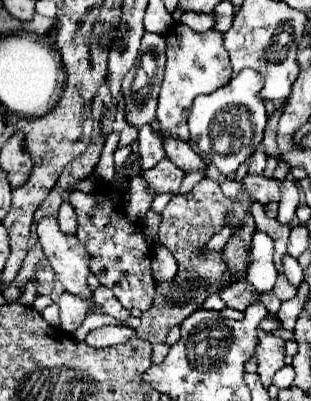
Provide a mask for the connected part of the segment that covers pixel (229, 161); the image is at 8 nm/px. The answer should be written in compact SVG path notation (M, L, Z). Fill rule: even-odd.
M246 68L230 84L218 88L216 92L202 94L194 100L192 112L188 118L190 140L196 142L198 150L212 158L212 164L218 166L222 174L232 174L238 166L262 144L262 134L268 116L264 116L264 102L258 96L262 90L262 76Z

